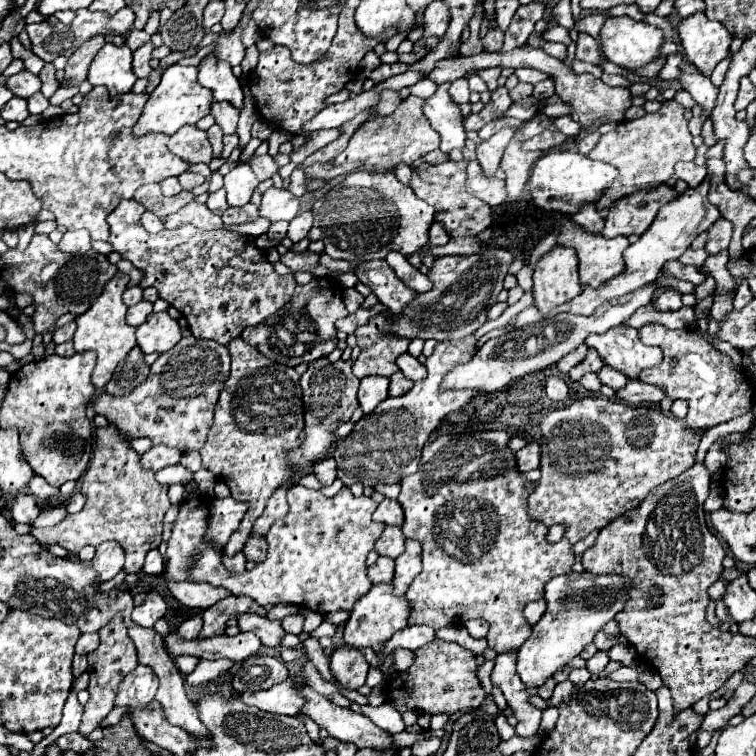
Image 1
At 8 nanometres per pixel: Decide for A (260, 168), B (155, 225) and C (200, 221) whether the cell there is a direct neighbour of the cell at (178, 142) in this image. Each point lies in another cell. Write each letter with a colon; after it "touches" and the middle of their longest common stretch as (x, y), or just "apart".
A: apart
B: apart
C: apart

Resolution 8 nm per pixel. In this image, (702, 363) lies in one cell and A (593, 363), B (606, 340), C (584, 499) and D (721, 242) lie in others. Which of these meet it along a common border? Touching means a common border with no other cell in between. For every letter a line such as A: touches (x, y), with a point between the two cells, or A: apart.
A: apart
B: touches (649, 345)
C: touches (692, 429)
D: apart

